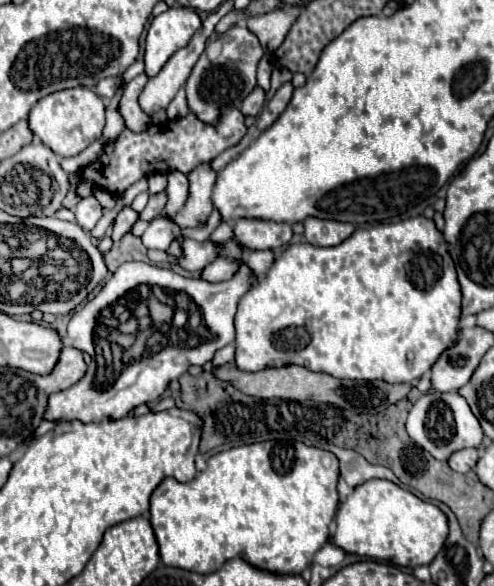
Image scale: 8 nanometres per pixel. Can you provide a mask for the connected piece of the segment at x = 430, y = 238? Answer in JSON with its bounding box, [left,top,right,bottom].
[235,215,461,383]

